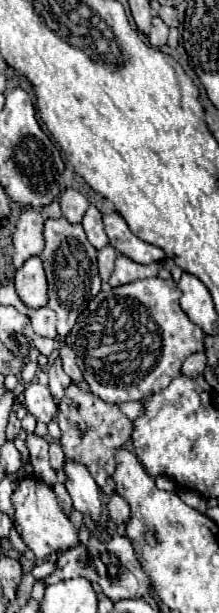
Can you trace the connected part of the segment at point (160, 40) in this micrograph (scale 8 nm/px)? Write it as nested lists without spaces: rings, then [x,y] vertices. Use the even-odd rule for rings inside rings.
[[[153,17],[153,29],[149,33],[149,43],[153,47],[163,47],[167,43],[167,37],[169,37],[169,27],[159,17]]]

